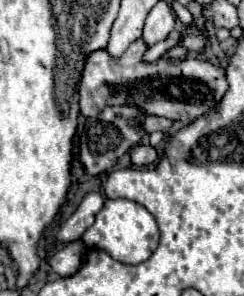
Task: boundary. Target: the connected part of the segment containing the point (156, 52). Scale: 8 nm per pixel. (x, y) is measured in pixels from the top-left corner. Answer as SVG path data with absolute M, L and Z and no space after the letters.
M168 37L168 39L164 39L164 41L160 41L160 43L156 43L154 47L150 47L146 53L144 53L144 61L156 61L156 59L160 59L170 47L174 47L178 43L178 39L172 39L172 37Z

